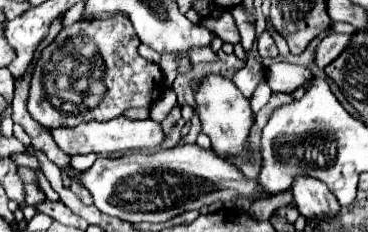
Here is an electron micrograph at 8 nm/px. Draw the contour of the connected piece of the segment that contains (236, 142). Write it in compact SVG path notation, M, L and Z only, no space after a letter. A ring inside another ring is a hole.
M207 73L197 85L195 85L195 111L199 111L201 119L201 131L211 139L211 147L225 155L225 157L247 157L247 137L253 125L253 115L249 107L249 99L243 97L243 93L237 89L237 85L221 77L219 73Z

